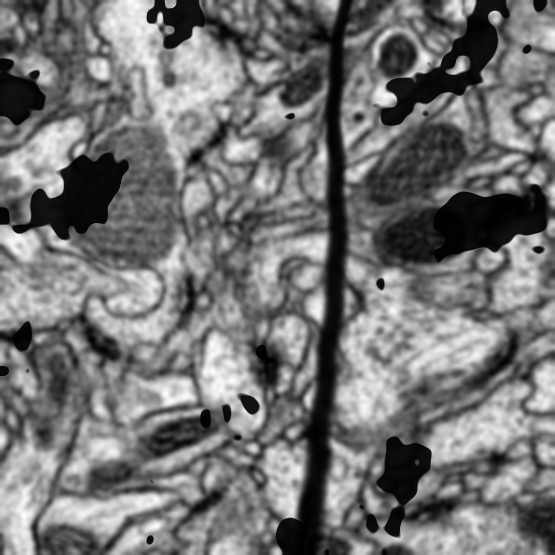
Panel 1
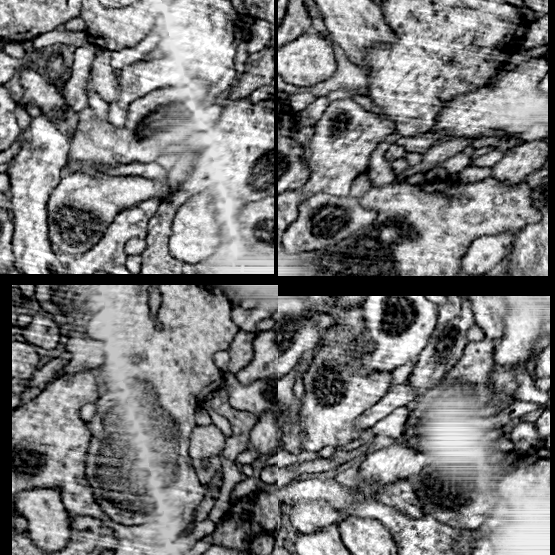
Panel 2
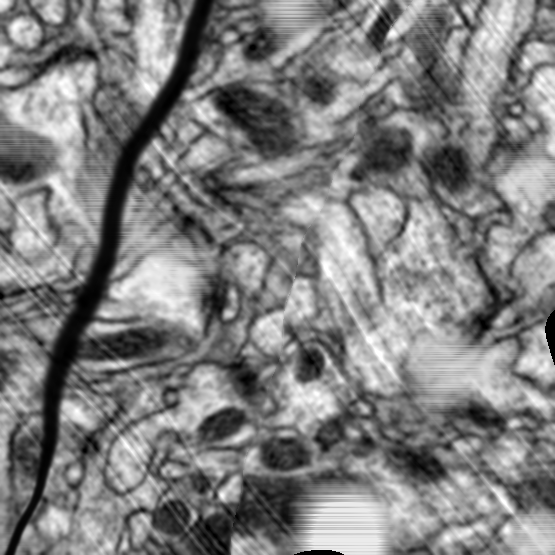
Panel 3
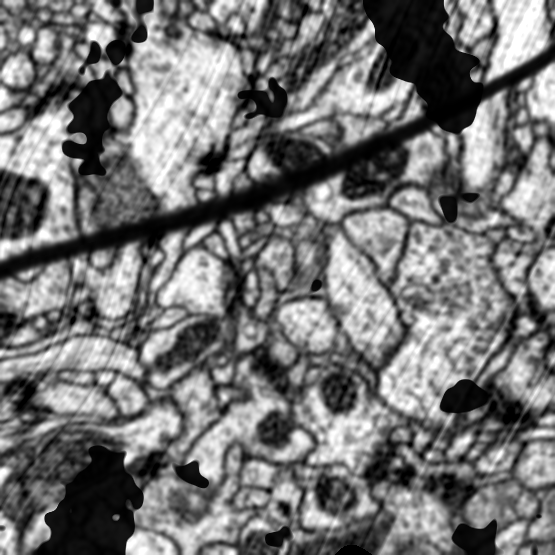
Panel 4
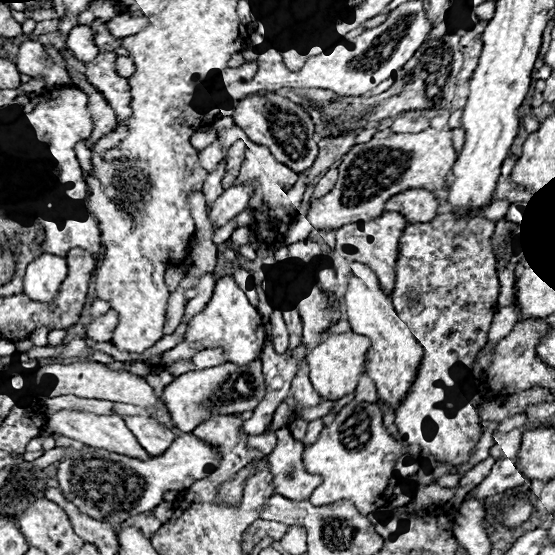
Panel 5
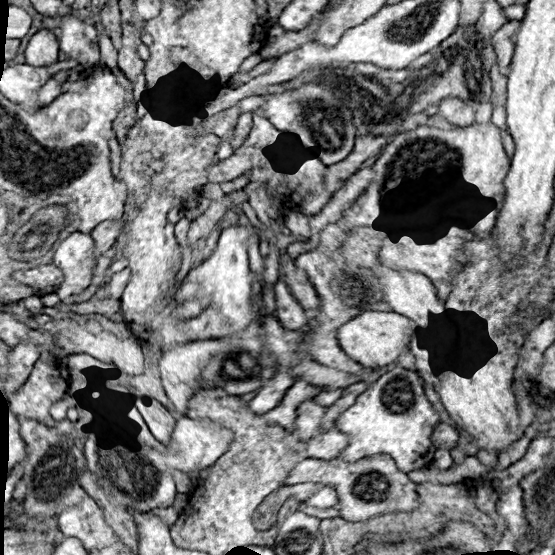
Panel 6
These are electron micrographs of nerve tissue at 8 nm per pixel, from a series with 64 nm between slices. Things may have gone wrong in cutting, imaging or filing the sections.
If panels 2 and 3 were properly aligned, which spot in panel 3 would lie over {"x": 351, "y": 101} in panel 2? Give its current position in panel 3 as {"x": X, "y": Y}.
{"x": 323, "y": 344}

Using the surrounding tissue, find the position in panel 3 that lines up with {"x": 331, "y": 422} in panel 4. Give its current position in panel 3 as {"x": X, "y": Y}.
{"x": 294, "y": 391}

